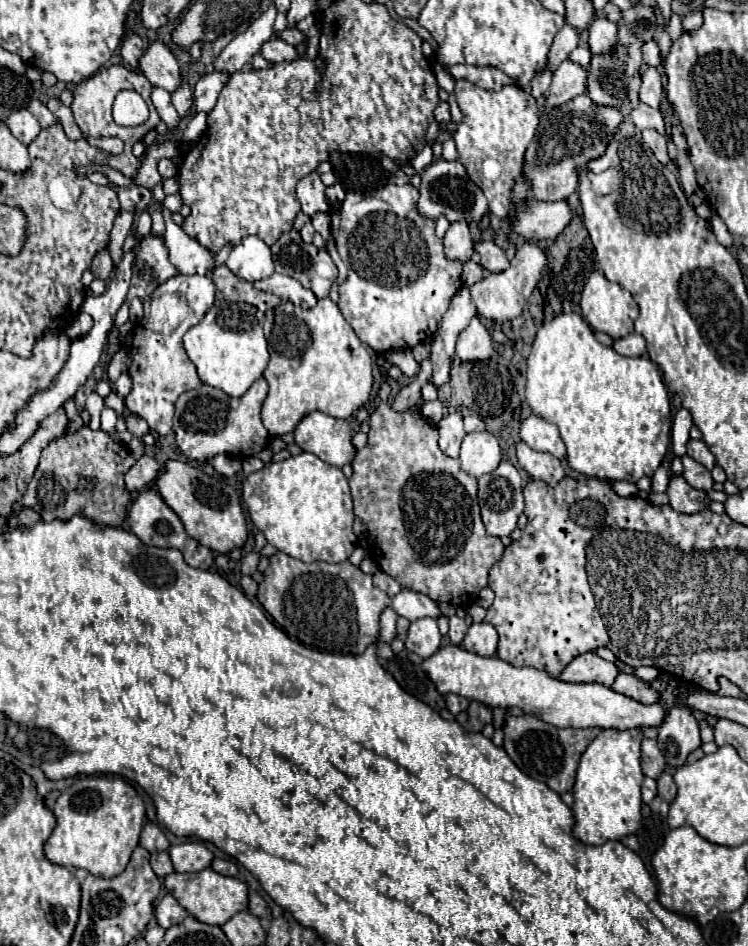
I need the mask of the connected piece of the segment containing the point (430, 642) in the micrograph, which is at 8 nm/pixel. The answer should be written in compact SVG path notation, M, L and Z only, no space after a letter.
M419 618L411 624L409 636L405 640L405 648L409 652L415 652L421 658L429 658L433 652L437 652L439 644L441 632L433 618Z

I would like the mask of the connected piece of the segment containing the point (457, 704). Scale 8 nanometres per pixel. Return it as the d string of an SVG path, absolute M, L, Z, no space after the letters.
M447 694L445 702L447 702L447 708L451 714L459 714L459 712L467 710L467 706L469 706L469 700L463 696L457 696L457 694Z

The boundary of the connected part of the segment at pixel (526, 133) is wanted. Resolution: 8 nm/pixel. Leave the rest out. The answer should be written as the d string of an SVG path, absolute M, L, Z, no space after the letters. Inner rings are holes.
M467 80L457 82L455 96L463 112L463 120L453 134L459 154L457 160L465 166L469 178L485 192L489 210L495 216L505 218L515 212L515 206L521 206L531 198L529 180L523 176L523 156L539 126L537 102L517 86L505 86L499 92L491 92L477 88ZM487 162L495 164L495 170L489 170Z

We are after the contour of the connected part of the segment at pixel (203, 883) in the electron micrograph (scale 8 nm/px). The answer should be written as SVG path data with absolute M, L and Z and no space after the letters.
M205 868L201 872L195 874L179 874L173 872L165 878L165 888L177 896L179 904L193 916L197 916L197 920L205 922L205 924L217 924L223 926L231 916L235 916L241 910L247 910L249 906L249 888L245 882L231 878L231 876L221 876L211 868Z

